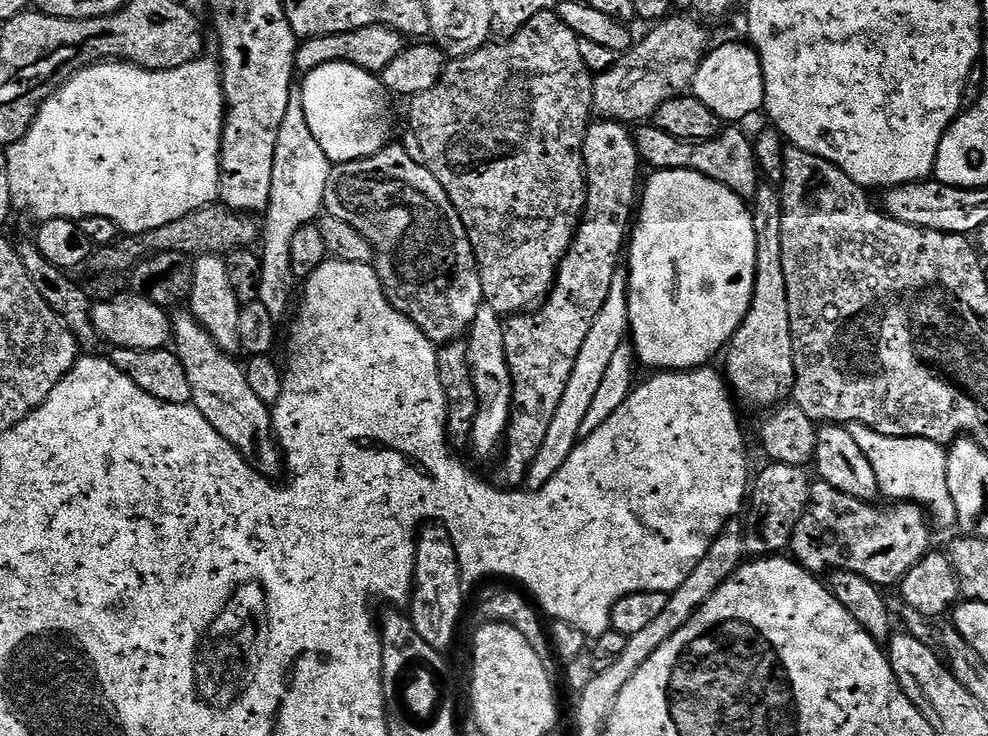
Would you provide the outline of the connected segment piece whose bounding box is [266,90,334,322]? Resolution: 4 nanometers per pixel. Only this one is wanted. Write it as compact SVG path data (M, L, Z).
M294 90L290 94L290 106L286 110L286 118L282 122L282 130L278 130L278 150L274 150L274 186L270 186L270 202L266 219L268 219L268 256L266 255L266 303L270 310L270 318L283 321L288 312L288 303L292 300L292 284L294 277L290 266L290 242L294 234L302 226L313 223L324 212L324 195L326 182L330 178L334 165L326 158L322 146L318 146L318 138L310 134L310 125L306 122L306 110L302 106L302 94Z

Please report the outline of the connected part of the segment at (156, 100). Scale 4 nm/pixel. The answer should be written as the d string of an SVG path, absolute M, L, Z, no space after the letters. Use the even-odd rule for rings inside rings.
M201 58L186 66L178 66L174 70L151 72L145 68L137 68L135 64L123 62L105 62L92 64L76 75L71 76L61 88L48 97L34 118L30 130L19 144L7 145L8 177L10 178L10 194L13 209L24 212L32 211L37 221L74 220L82 221L91 216L110 218L119 226L121 233L135 234L153 232L158 226L166 226L166 222L178 222L186 214L204 208L207 204L217 203L220 194L220 143L224 129L224 88L220 84L220 65L215 59Z

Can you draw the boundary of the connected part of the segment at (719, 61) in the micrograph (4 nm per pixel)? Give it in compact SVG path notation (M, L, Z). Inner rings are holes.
M751 43L720 44L711 49L704 61L698 66L698 74L694 74L691 95L706 106L706 110L714 110L721 122L740 122L747 116L758 113L764 107L764 75L760 65L760 55Z

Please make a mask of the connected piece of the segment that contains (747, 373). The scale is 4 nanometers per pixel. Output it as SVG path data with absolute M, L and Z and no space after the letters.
M767 182L757 183L754 198L750 201L750 211L754 222L754 246L756 247L756 273L754 274L754 294L750 310L738 326L738 330L728 343L723 357L726 383L741 405L772 410L783 405L791 397L794 378L794 342L790 334L790 298L786 294L786 274L782 271L782 202L777 185Z

